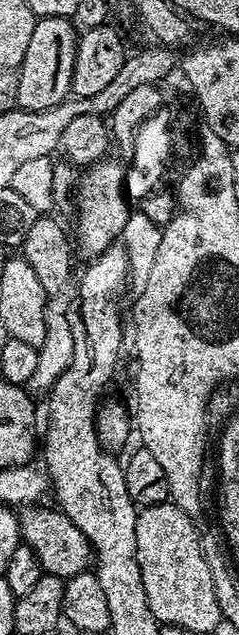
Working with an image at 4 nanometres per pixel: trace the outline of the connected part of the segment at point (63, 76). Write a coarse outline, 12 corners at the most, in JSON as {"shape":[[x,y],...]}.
{"shape":[[41,17],[16,78],[19,108],[72,93],[78,29]]}

